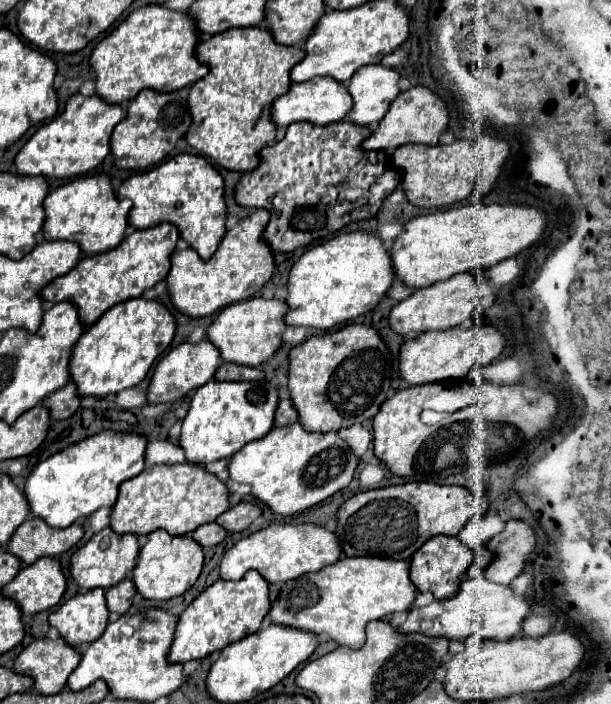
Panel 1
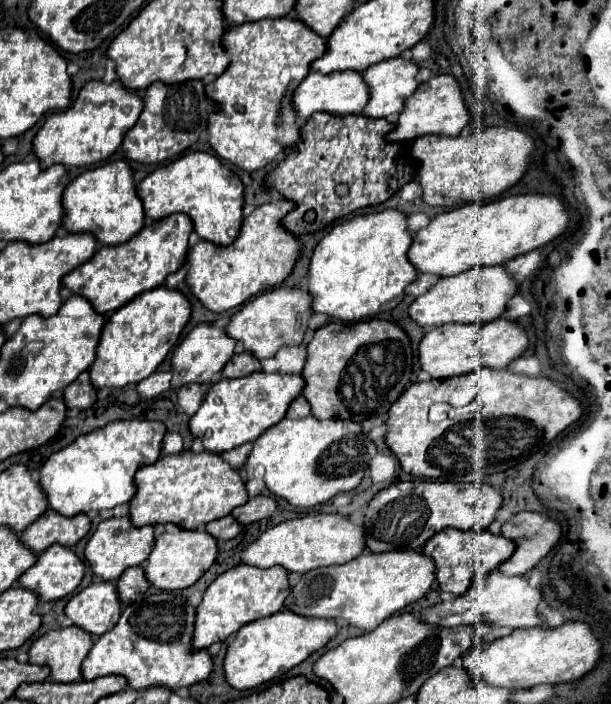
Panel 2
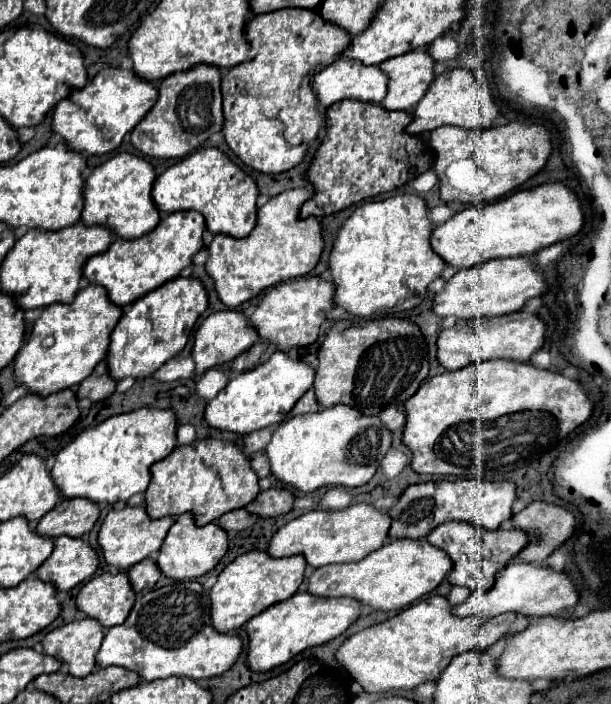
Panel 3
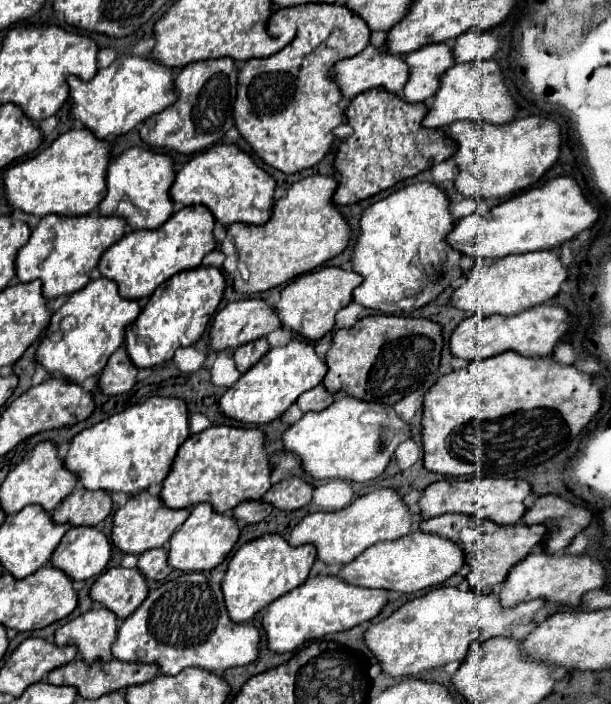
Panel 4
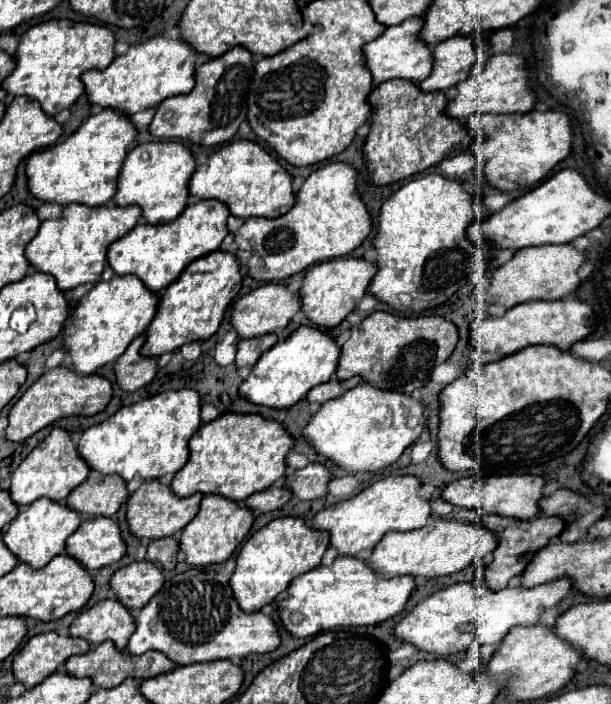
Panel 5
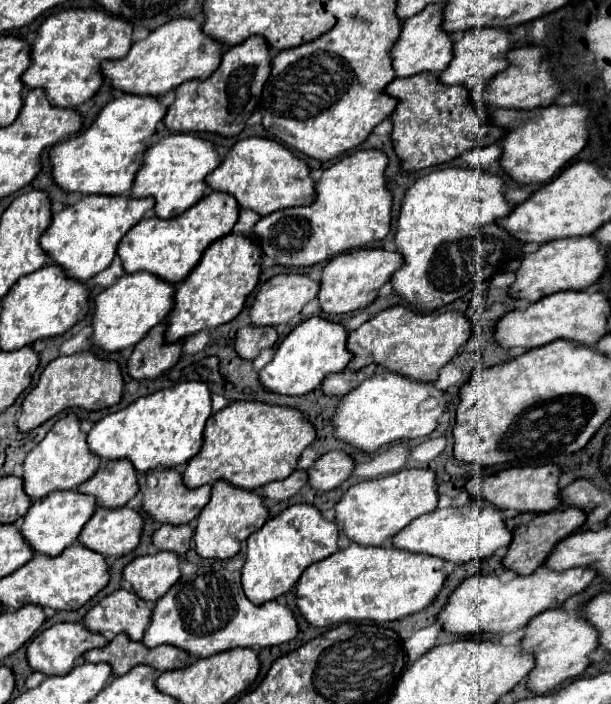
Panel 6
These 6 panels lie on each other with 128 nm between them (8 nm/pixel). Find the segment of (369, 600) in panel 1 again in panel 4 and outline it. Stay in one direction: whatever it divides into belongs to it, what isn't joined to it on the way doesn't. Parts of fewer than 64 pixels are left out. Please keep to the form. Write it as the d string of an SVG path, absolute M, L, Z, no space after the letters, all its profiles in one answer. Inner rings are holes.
M416 530L396 540L378 542L364 550L356 560L340 570L340 578L354 586L364 588L388 588L398 592L416 592L436 584L442 584L464 566L464 548L444 540L444 536L430 536L430 532Z

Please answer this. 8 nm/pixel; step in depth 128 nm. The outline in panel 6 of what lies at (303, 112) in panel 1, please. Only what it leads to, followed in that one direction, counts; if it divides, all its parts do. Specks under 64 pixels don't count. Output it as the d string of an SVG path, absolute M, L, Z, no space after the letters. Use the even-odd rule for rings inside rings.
M428 4L418 16L412 16L404 20L402 24L402 34L396 46L392 48L392 66L396 70L398 78L404 76L414 76L420 72L444 72L452 60L452 34L444 32L442 28L444 22L444 6L442 4Z

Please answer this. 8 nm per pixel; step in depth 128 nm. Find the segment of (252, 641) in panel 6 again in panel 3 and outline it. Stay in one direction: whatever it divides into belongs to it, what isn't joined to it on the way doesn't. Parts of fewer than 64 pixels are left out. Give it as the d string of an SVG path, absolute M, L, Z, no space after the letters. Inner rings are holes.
M178 580L140 594L126 622L108 630L104 644L96 654L98 666L122 666L138 672L148 682L168 676L188 676L202 680L230 670L242 654L242 638L236 634L216 632L216 628L212 628L210 608L210 592L198 580Z

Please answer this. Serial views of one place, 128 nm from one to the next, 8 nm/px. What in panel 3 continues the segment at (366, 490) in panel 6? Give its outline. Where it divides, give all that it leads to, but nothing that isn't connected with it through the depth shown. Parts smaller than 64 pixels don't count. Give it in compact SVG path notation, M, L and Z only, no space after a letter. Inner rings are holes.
M360 502L352 504L344 510L310 510L296 520L282 526L268 548L270 556L294 556L304 554L306 562L314 568L328 566L328 564L342 564L342 562L356 562L370 554L372 550L378 550L388 542L388 528L392 526L390 516L372 504Z

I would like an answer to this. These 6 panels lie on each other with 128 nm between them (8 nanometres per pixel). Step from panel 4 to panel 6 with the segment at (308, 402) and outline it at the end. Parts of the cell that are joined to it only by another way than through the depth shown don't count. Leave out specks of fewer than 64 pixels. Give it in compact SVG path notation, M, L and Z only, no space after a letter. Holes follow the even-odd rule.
M370 364L358 372L352 372L352 370L344 370L340 374L332 374L332 376L326 376L326 380L322 382L322 390L330 396L344 396L348 394L352 388L360 386L366 378L374 376L378 370L378 364Z

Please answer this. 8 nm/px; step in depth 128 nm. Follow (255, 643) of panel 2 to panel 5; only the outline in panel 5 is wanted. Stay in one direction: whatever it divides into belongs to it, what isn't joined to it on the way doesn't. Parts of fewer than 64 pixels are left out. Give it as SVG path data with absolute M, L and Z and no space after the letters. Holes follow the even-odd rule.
M338 556L330 566L312 568L290 584L288 596L280 602L280 618L286 630L298 638L310 638L342 626L380 624L400 614L414 590L414 576L376 576L376 572L372 574L372 570L366 568L366 560L356 556Z

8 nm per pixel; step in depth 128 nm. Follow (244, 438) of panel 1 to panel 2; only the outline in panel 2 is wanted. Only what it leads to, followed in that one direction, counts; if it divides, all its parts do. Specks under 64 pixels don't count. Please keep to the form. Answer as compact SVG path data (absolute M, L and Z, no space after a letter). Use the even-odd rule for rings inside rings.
M252 372L242 378L222 378L212 384L200 410L190 420L190 430L194 436L204 436L204 450L226 452L240 444L256 440L260 432L266 432L270 426L278 424L292 400L304 390L302 374L280 374L280 372Z

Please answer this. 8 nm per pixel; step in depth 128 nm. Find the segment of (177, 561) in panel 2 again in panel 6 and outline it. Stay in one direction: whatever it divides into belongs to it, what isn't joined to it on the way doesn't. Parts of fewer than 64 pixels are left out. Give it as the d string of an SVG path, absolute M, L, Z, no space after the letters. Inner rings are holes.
M218 480L212 486L212 498L204 506L204 510L198 516L194 536L196 536L196 552L202 558L230 558L242 550L242 544L256 530L264 526L268 520L268 508L264 496L256 490L244 490L238 486L232 486L226 480Z

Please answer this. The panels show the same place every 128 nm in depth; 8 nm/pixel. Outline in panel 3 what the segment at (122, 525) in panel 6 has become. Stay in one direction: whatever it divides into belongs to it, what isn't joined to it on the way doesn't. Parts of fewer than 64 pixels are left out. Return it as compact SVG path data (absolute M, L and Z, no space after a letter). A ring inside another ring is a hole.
M60 536L54 540L54 552L38 568L38 578L52 582L58 590L70 590L92 578L98 564L98 552L86 540Z

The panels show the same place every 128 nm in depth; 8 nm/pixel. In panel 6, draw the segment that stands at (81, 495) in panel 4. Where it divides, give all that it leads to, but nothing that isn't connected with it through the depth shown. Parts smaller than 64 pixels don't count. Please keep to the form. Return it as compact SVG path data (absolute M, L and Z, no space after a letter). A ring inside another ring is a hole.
M110 460L90 480L86 480L86 484L80 484L78 490L92 494L98 504L106 508L120 508L138 492L136 468L132 468L128 460Z

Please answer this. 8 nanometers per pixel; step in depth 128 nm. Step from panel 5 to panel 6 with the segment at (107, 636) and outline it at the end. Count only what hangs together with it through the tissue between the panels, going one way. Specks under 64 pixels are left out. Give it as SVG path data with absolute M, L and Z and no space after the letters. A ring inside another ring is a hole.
M116 590L88 610L84 624L94 632L120 634L126 632L132 640L142 640L144 630L152 620L152 608L132 590Z

